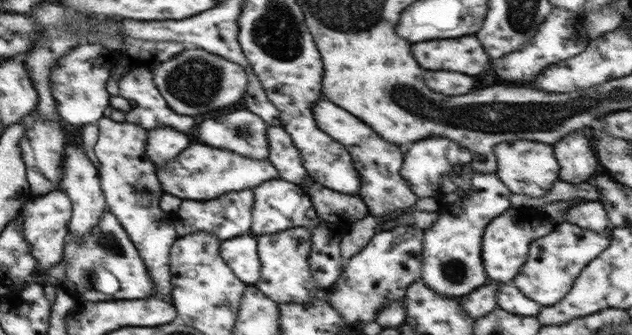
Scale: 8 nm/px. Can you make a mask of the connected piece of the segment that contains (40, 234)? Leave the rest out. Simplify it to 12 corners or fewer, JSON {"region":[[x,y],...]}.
{"region":[[58,189],[33,197],[18,216],[44,272],[60,262],[72,202]]}

